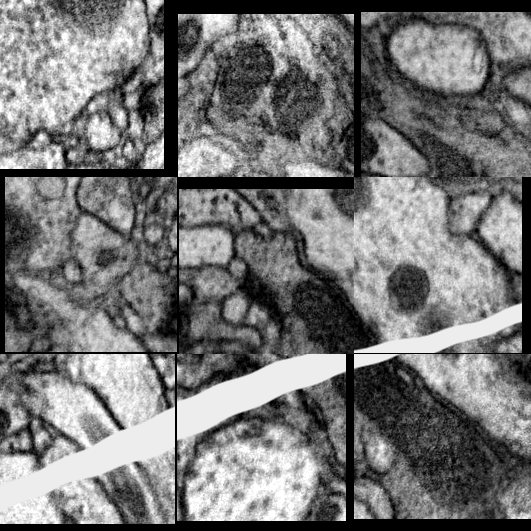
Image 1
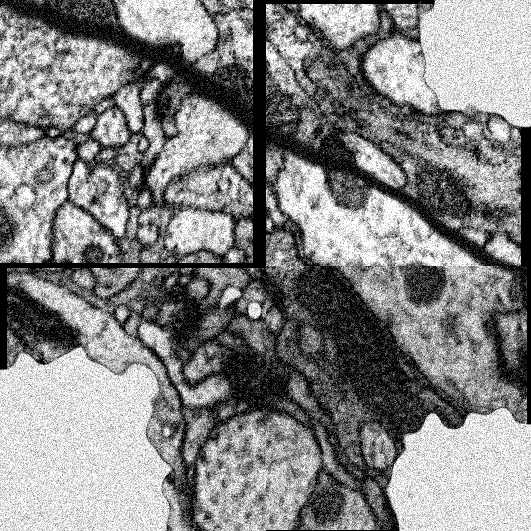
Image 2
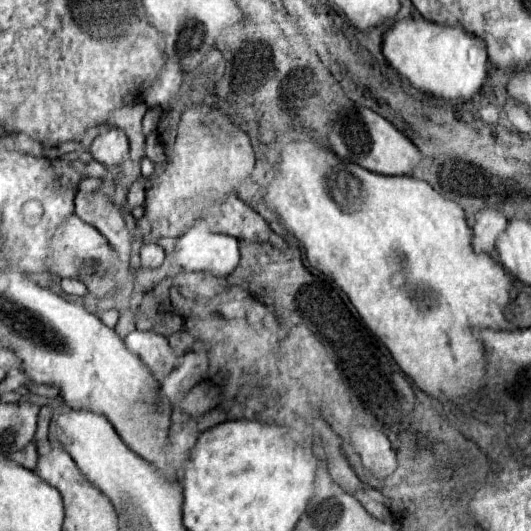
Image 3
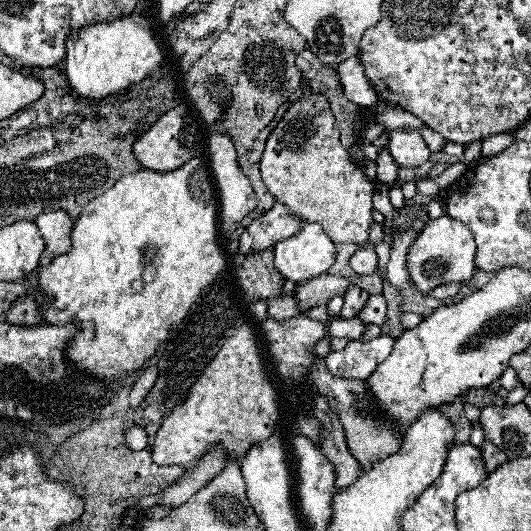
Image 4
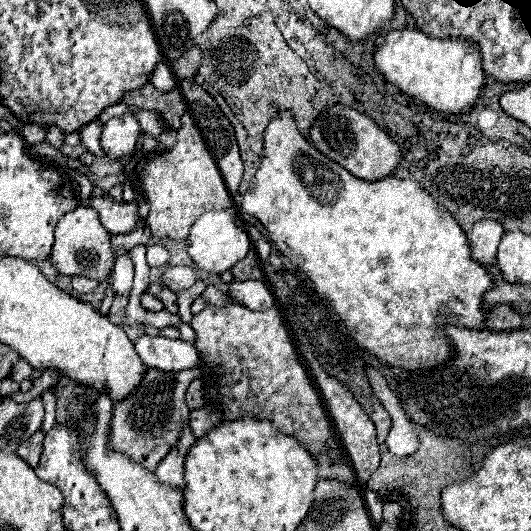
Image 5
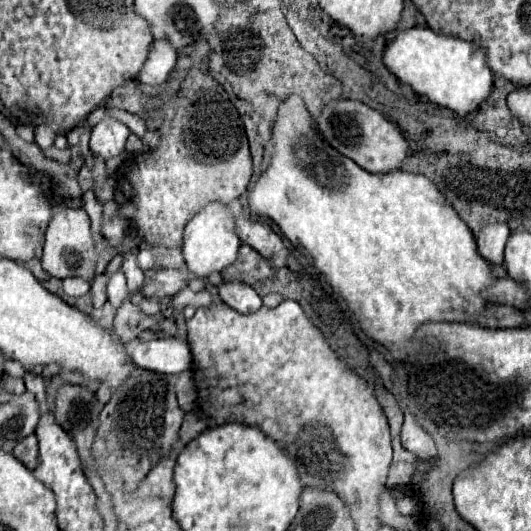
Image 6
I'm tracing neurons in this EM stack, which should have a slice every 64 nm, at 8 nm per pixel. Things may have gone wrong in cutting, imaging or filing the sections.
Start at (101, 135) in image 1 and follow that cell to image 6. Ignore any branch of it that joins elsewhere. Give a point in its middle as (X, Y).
(108, 139)

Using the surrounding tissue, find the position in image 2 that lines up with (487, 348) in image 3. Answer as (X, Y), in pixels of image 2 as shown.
(491, 328)

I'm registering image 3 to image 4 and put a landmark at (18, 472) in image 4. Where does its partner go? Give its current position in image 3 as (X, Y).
(516, 473)

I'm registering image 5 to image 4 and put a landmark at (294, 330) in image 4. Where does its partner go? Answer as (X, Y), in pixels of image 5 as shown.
(221, 321)

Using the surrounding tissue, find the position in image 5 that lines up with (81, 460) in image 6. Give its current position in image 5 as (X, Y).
(87, 458)

